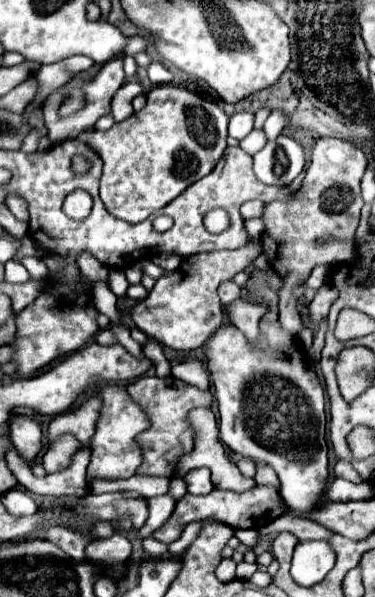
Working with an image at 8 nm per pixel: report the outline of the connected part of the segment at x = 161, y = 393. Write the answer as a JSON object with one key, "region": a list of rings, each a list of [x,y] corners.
{"region":[[[171,375],[165,379],[159,377],[141,377],[135,383],[127,385],[129,395],[147,411],[151,427],[143,431],[137,441],[143,449],[143,465],[137,473],[141,475],[157,475],[157,477],[171,477],[177,459],[193,449],[193,427],[189,423],[189,411],[197,407],[211,407],[213,393],[201,391],[197,387],[189,387],[187,383],[181,383],[173,379]]]}

